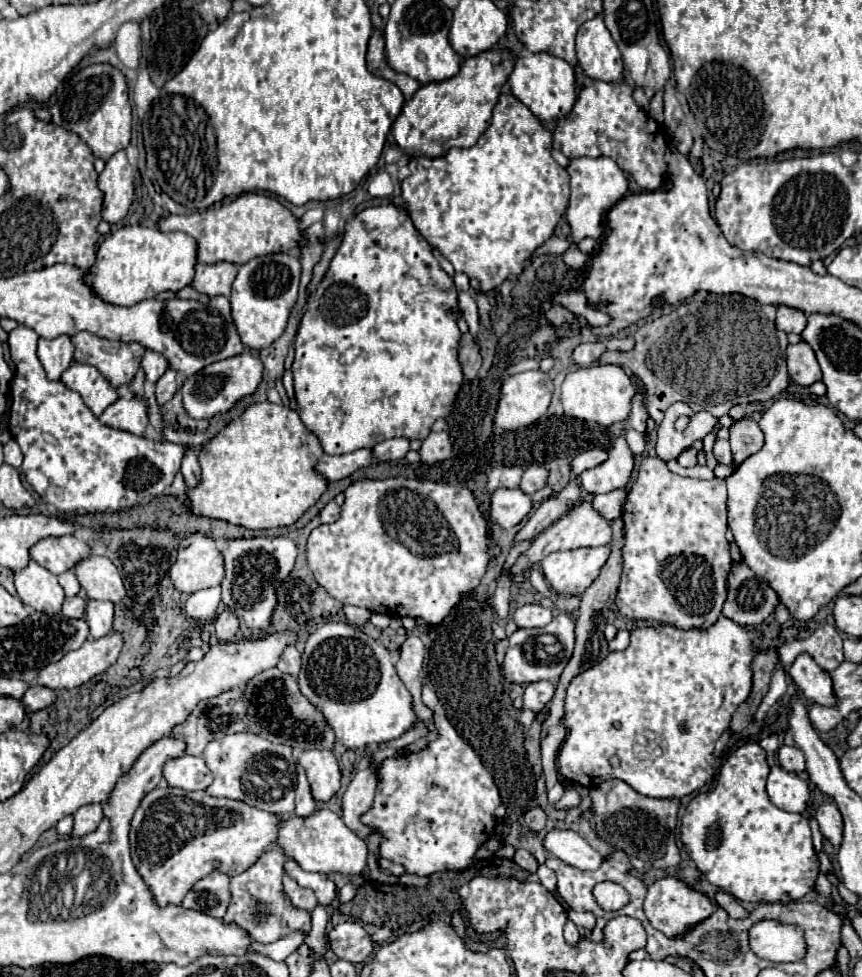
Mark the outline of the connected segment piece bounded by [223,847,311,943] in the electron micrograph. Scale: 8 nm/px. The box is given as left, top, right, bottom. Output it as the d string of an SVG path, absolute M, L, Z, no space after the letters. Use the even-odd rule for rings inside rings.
M269 847L255 865L231 877L233 897L223 917L223 923L237 923L239 927L247 929L247 933L259 943L273 943L295 929L301 929L301 931L311 929L311 915L303 913L303 909L291 907L291 901L287 901L287 895L283 893L283 885L281 885L283 861L285 861L285 853L279 847Z

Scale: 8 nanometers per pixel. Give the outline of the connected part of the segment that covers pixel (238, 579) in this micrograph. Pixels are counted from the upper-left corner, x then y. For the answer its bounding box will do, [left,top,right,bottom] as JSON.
[221,537,297,637]

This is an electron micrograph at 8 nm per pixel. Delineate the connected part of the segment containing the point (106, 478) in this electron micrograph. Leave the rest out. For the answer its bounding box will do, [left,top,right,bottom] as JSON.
[9,325,187,511]

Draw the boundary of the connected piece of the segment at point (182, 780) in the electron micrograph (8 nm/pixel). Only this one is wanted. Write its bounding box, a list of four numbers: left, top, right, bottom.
[163,755,213,791]

